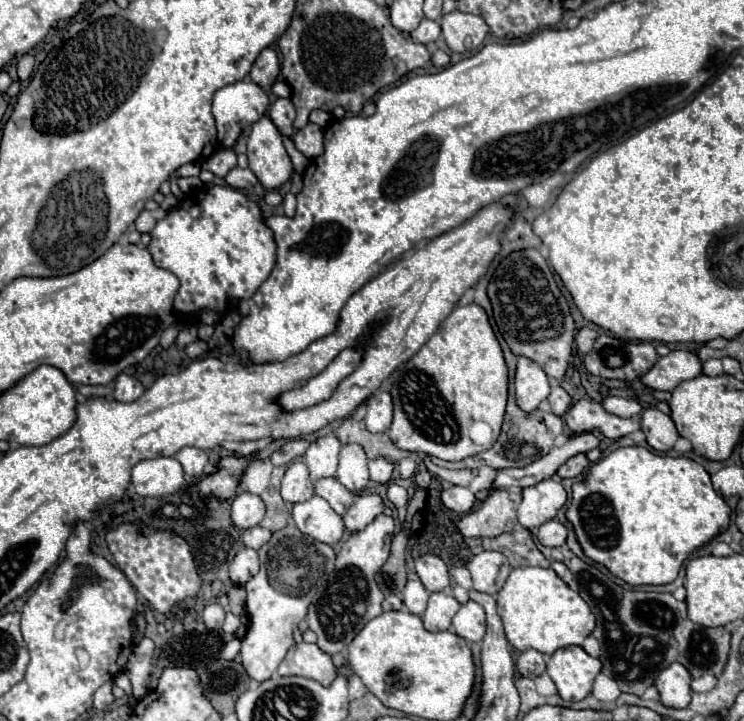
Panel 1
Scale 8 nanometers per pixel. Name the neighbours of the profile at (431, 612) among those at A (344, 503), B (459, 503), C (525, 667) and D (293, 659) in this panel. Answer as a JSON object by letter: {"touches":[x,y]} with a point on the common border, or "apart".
{"A":"apart","B":"apart","C":"apart","D":"apart"}

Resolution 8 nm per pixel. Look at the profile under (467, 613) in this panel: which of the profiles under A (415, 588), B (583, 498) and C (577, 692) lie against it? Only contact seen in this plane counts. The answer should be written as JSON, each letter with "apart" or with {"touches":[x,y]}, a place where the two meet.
{"A":"apart","B":"apart","C":"apart"}

